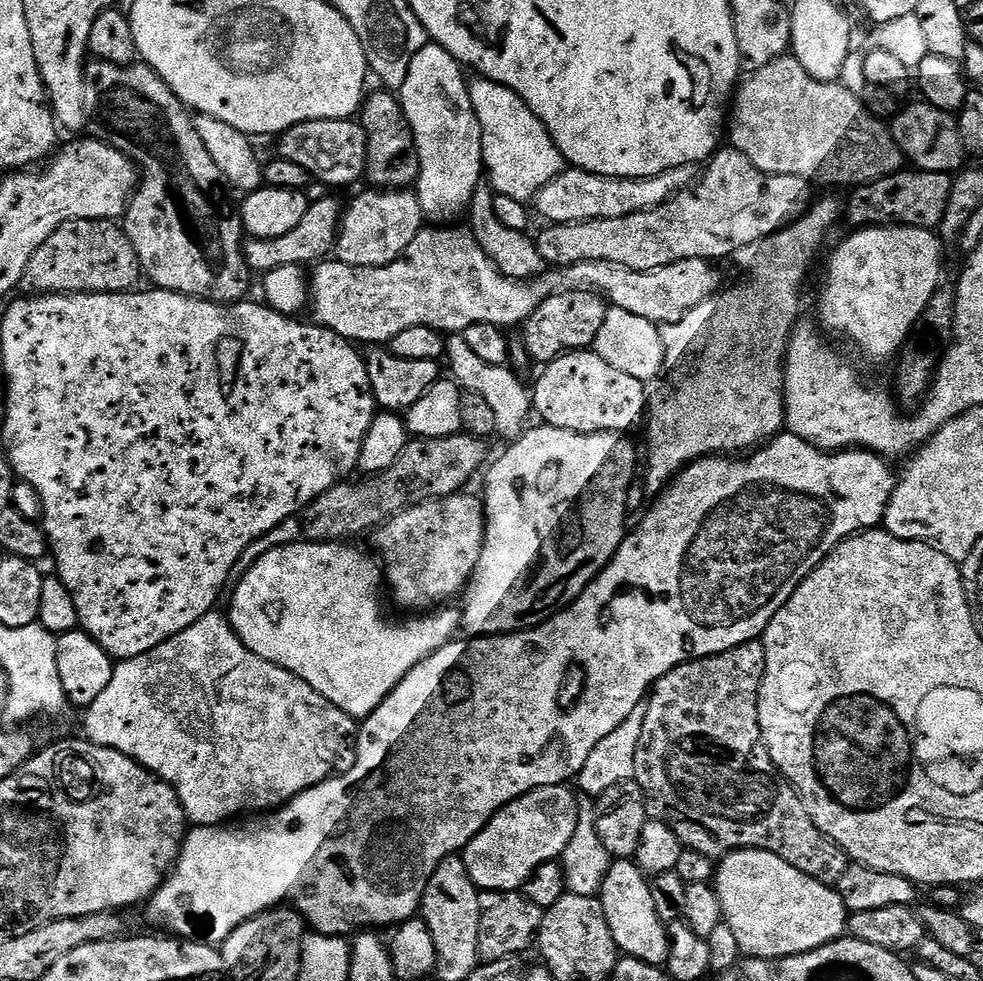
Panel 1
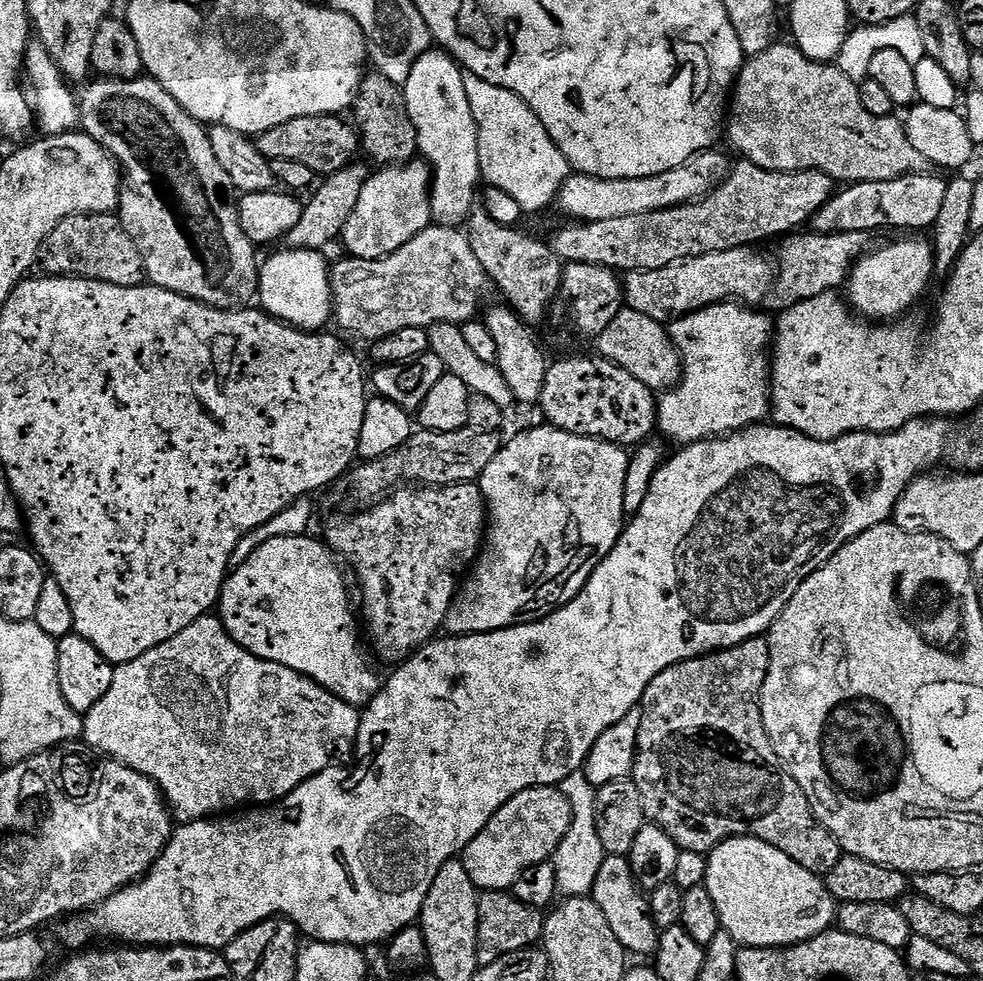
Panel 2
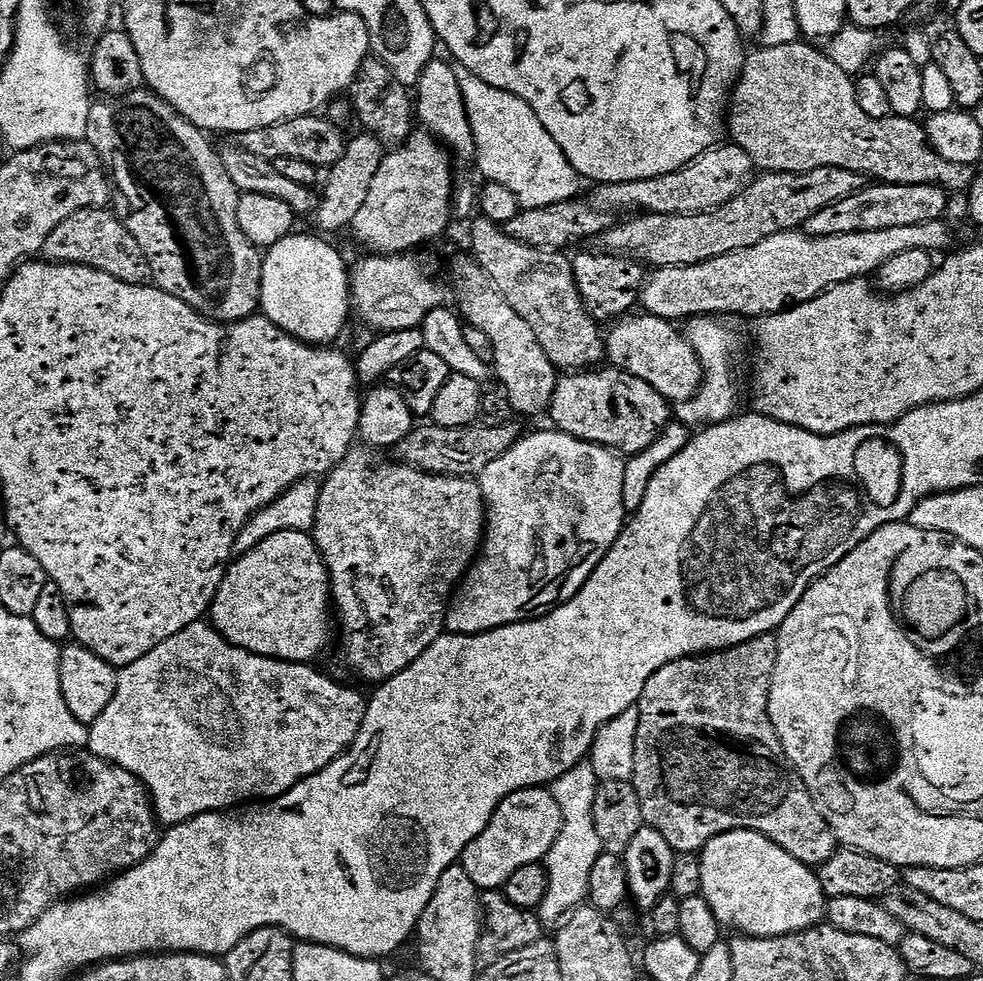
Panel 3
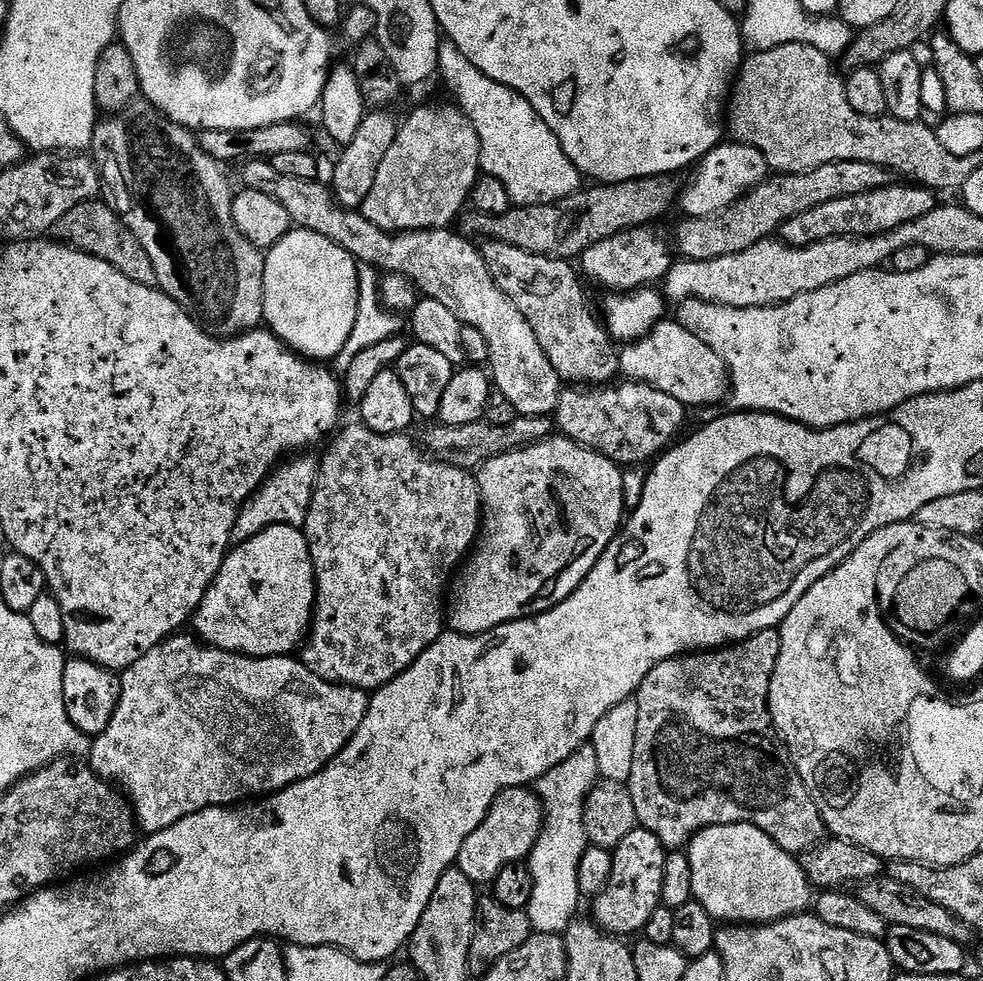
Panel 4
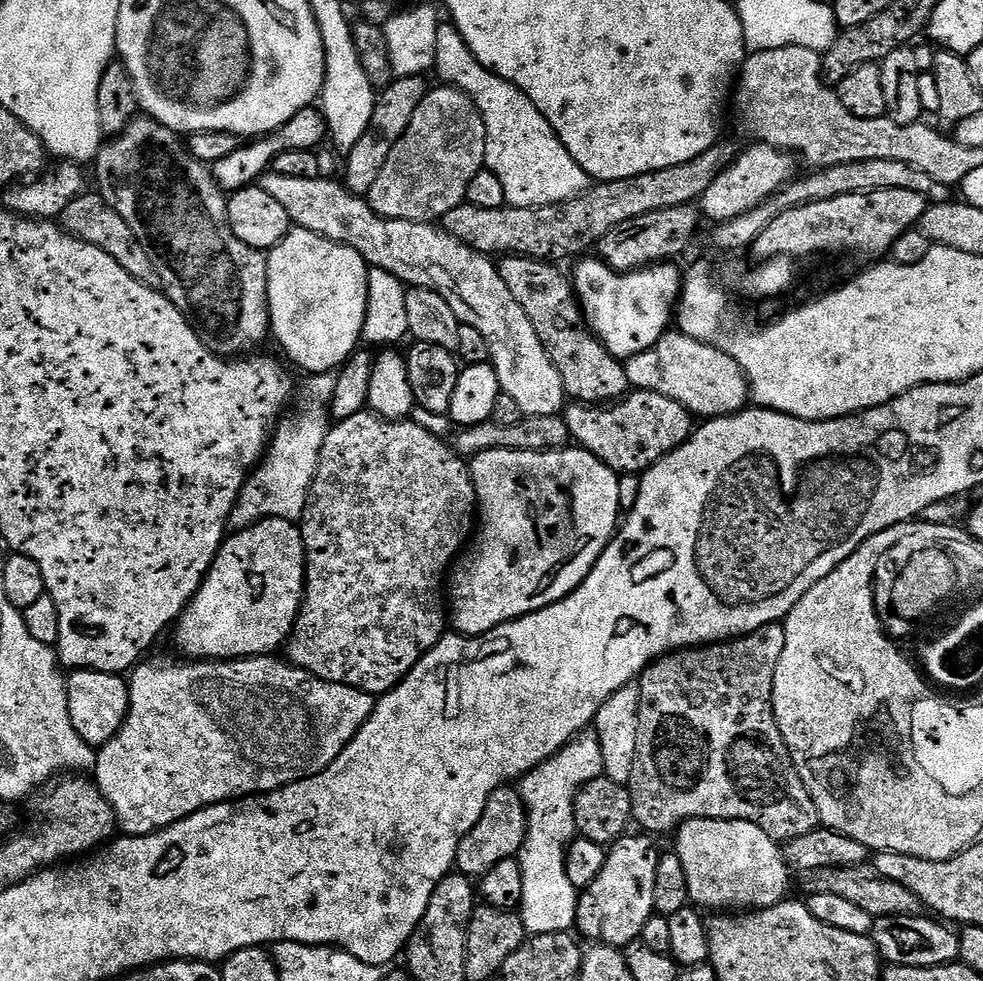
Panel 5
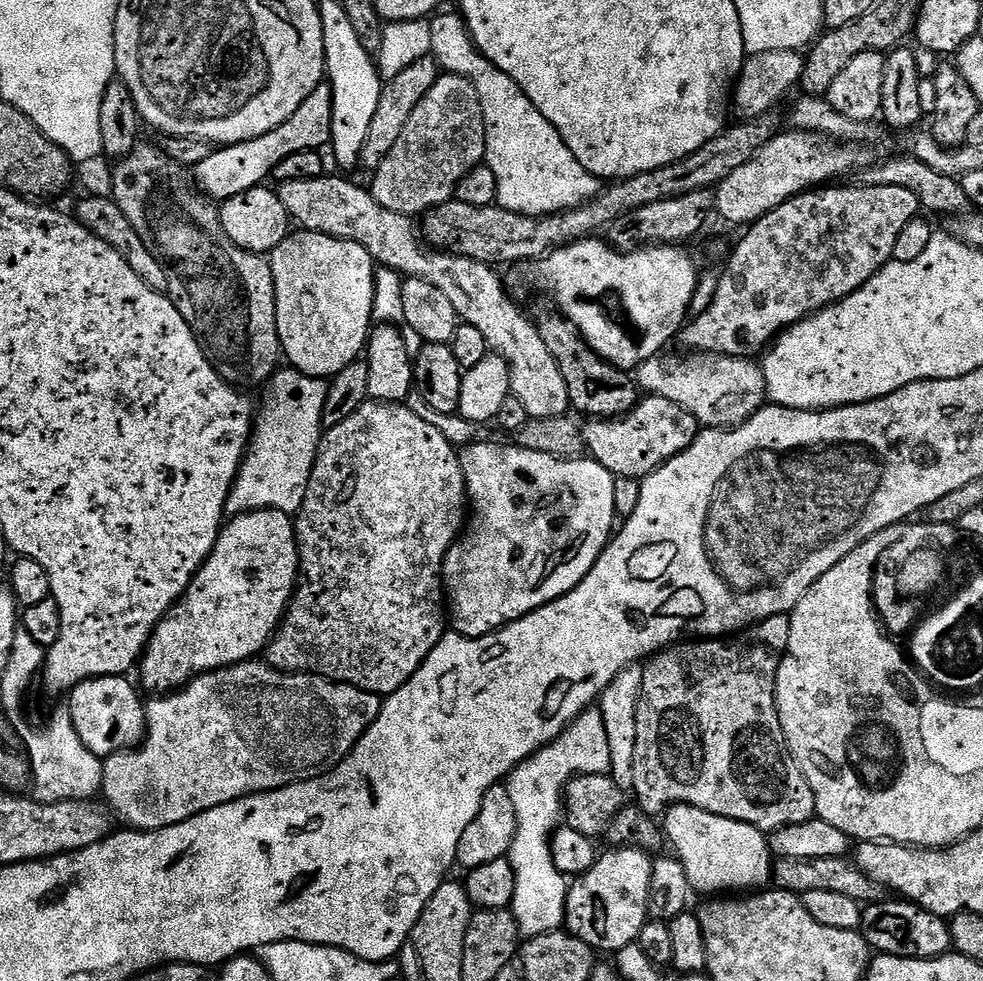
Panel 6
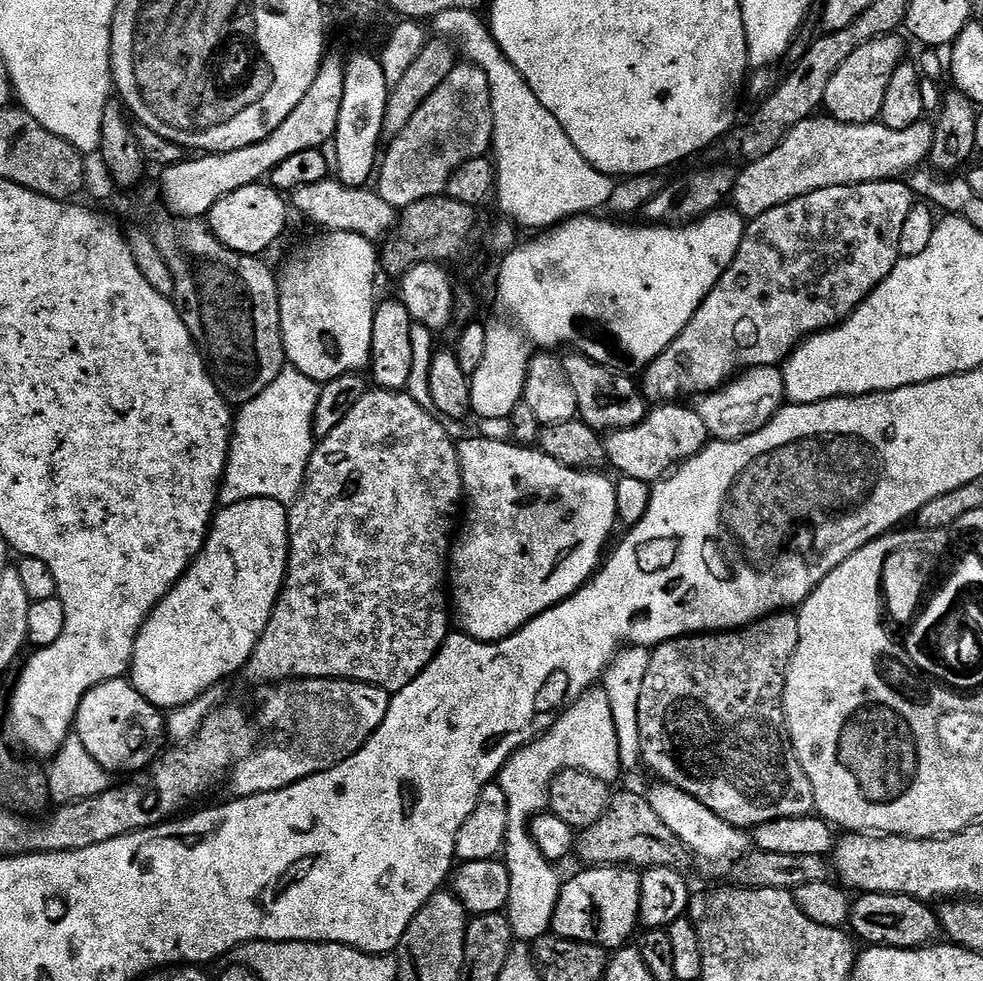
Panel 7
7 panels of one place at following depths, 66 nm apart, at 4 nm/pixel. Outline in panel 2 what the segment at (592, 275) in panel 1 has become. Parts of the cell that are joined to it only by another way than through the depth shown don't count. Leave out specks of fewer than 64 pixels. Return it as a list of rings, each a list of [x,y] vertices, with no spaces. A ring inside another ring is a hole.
[[[429,226],[386,258],[343,259],[330,268],[334,320],[367,342],[406,330],[406,326],[429,329],[434,324],[461,325],[475,320],[484,291],[490,288],[482,262],[470,247],[467,231],[460,228]],[[829,232],[827,234],[811,234],[812,236],[800,236],[804,234],[792,234],[783,241],[784,244],[776,252],[776,260],[771,260],[766,253],[760,252],[759,247],[749,246],[746,248],[735,248],[734,250],[722,250],[714,254],[702,254],[698,258],[686,258],[682,262],[674,262],[670,266],[662,266],[662,270],[650,270],[649,272],[629,272],[623,277],[622,287],[624,289],[624,298],[627,307],[635,310],[638,314],[642,314],[646,318],[654,318],[661,322],[671,322],[678,320],[682,316],[689,316],[691,312],[697,312],[703,308],[709,308],[715,304],[727,304],[729,302],[739,302],[753,310],[763,310],[769,314],[779,314],[786,308],[793,308],[798,302],[809,300],[810,298],[818,298],[818,294],[826,294],[827,292],[839,289],[841,285],[847,281],[848,277],[852,274],[852,268],[856,265],[856,261],[861,256],[869,251],[870,240],[869,233],[867,232]]]

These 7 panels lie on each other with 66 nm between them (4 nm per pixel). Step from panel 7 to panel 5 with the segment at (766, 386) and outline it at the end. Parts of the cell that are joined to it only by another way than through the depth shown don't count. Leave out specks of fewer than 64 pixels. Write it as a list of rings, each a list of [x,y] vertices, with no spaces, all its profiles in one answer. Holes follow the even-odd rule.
[[[679,330],[665,332],[653,348],[629,358],[624,369],[633,389],[666,394],[666,398],[674,398],[674,402],[678,402],[696,418],[734,416],[750,404],[748,379],[742,366],[738,366],[730,354],[690,338]]]

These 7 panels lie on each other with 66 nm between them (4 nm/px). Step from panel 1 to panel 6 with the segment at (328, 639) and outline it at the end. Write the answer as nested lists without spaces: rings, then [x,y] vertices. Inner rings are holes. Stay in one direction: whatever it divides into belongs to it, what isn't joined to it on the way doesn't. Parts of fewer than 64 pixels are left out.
[[[258,510],[233,516],[221,527],[216,545],[206,562],[192,577],[190,586],[173,608],[152,631],[148,646],[138,664],[139,683],[148,694],[167,694],[179,690],[201,672],[228,668],[245,660],[259,657],[272,641],[272,636],[284,619],[284,611],[292,601],[300,574],[300,555],[296,545],[296,526],[293,517],[278,510]]]

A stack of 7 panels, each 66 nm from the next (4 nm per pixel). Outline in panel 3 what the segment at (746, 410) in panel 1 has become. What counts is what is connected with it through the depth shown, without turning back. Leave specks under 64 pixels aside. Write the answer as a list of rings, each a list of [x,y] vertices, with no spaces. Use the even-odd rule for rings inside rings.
[[[694,316],[687,321],[686,335],[704,367],[704,384],[690,399],[681,400],[675,405],[677,421],[689,426],[707,426],[731,420],[737,415],[736,403],[740,400],[740,392],[736,389],[736,376],[732,373],[732,359],[740,348],[740,340],[728,324],[731,323],[715,316]]]

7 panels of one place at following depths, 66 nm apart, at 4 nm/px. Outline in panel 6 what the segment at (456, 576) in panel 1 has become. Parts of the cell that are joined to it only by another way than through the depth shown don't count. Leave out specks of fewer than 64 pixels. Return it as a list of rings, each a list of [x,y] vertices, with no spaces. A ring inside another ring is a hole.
[[[366,402],[346,422],[327,429],[316,452],[316,461],[306,486],[306,498],[299,512],[295,513],[296,545],[300,555],[300,574],[292,601],[284,611],[284,619],[272,636],[266,649],[266,662],[280,672],[307,672],[334,680],[337,684],[349,684],[367,692],[374,692],[387,698],[398,691],[422,666],[422,662],[438,646],[446,631],[446,597],[444,595],[444,559],[450,546],[456,543],[465,527],[464,508],[469,507],[468,487],[462,474],[462,466],[457,449],[437,427],[418,418],[417,414],[404,404],[377,404]]]

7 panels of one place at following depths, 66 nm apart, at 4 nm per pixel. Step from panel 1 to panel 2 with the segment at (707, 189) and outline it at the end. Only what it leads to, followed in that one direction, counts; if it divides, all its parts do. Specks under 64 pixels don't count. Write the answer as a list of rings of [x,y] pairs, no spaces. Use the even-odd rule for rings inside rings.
[[[743,158],[731,165],[726,179],[702,200],[690,204],[674,206],[666,210],[654,210],[654,214],[630,214],[630,218],[610,218],[606,222],[569,223],[569,228],[560,228],[550,239],[550,247],[564,264],[593,264],[610,268],[620,274],[629,272],[649,272],[662,270],[674,262],[686,258],[698,258],[702,254],[714,254],[722,250],[734,250],[749,246],[763,245],[763,240],[775,236],[787,237],[795,233],[803,224],[807,225],[831,196],[838,191],[837,181],[818,170],[805,172],[775,172],[750,163]]]

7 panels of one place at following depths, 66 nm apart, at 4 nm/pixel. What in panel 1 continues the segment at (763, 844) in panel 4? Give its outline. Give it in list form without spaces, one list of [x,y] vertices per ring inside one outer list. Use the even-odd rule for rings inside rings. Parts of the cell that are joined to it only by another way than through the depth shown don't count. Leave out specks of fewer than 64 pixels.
[[[739,848],[736,852],[729,852],[716,864],[714,887],[718,900],[722,902],[724,923],[730,926],[730,930],[734,930],[734,938],[738,938],[740,951],[748,958],[773,960],[794,954],[806,954],[841,939],[848,927],[850,913],[835,887],[802,874],[802,870],[794,870],[790,862],[766,850]]]

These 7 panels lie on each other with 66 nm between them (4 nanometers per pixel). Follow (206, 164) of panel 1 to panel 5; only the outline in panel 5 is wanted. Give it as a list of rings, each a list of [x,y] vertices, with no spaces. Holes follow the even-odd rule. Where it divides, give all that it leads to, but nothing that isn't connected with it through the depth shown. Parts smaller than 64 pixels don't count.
[[[143,114],[137,115],[136,119],[130,122],[130,126],[126,128],[121,136],[109,139],[101,147],[100,153],[96,155],[94,167],[96,167],[96,180],[100,183],[100,188],[98,188],[99,195],[104,197],[104,200],[114,211],[122,214],[122,222],[126,222],[126,226],[130,226],[130,230],[134,230],[134,234],[138,234],[138,242],[142,242],[142,246],[146,246],[146,254],[150,254],[150,262],[154,262],[154,266],[158,270],[160,288],[164,295],[188,319],[189,326],[195,330],[202,343],[215,356],[221,358],[244,358],[249,354],[255,353],[259,349],[256,347],[264,339],[269,339],[270,336],[270,321],[268,319],[268,258],[261,249],[246,246],[246,242],[242,242],[242,238],[238,238],[234,234],[234,230],[230,230],[228,196],[224,189],[220,187],[220,183],[213,178],[211,167],[199,161],[198,158],[192,157],[188,151],[187,143],[177,133],[172,132],[166,126],[162,126],[156,120],[151,120],[149,116]]]

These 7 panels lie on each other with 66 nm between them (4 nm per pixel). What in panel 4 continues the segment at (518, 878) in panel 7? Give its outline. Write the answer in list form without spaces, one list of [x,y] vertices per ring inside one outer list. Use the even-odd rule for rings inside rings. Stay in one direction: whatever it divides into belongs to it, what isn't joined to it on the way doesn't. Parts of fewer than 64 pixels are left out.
[[[591,746],[579,748],[566,762],[554,766],[534,785],[536,797],[542,802],[544,807],[544,829],[540,832],[538,842],[534,850],[527,858],[528,869],[534,878],[534,894],[530,894],[530,902],[526,909],[533,929],[536,932],[564,933],[569,926],[577,919],[576,911],[580,908],[582,897],[578,886],[578,866],[582,862],[582,854],[590,847],[586,826],[584,825],[584,803],[586,798],[592,793],[592,787],[601,779],[598,770],[598,754]]]

